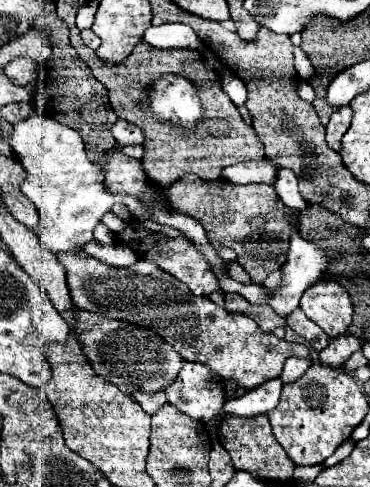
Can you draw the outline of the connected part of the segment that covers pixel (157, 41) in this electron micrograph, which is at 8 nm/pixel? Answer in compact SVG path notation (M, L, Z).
M184 24L150 26L144 34L144 42L154 50L172 50L172 48L200 50L202 48L202 42L196 36L196 32Z

